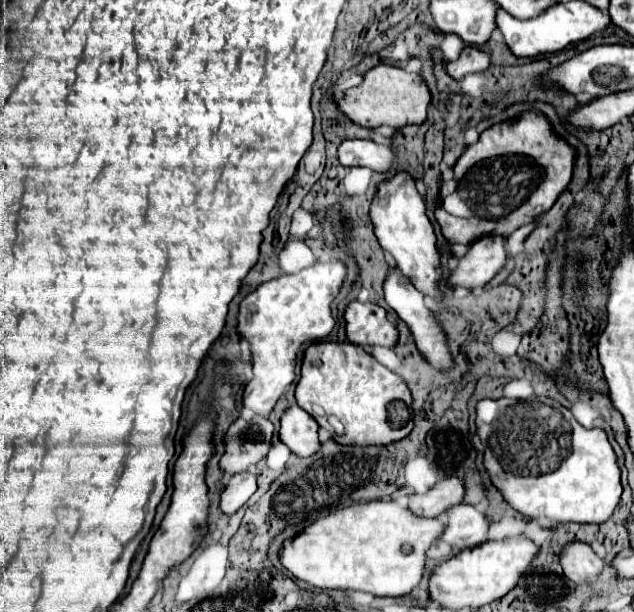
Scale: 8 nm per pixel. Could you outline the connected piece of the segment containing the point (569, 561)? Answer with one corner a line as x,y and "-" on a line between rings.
571,543
561,553
561,565
573,583
583,583
601,575
605,561
587,543

